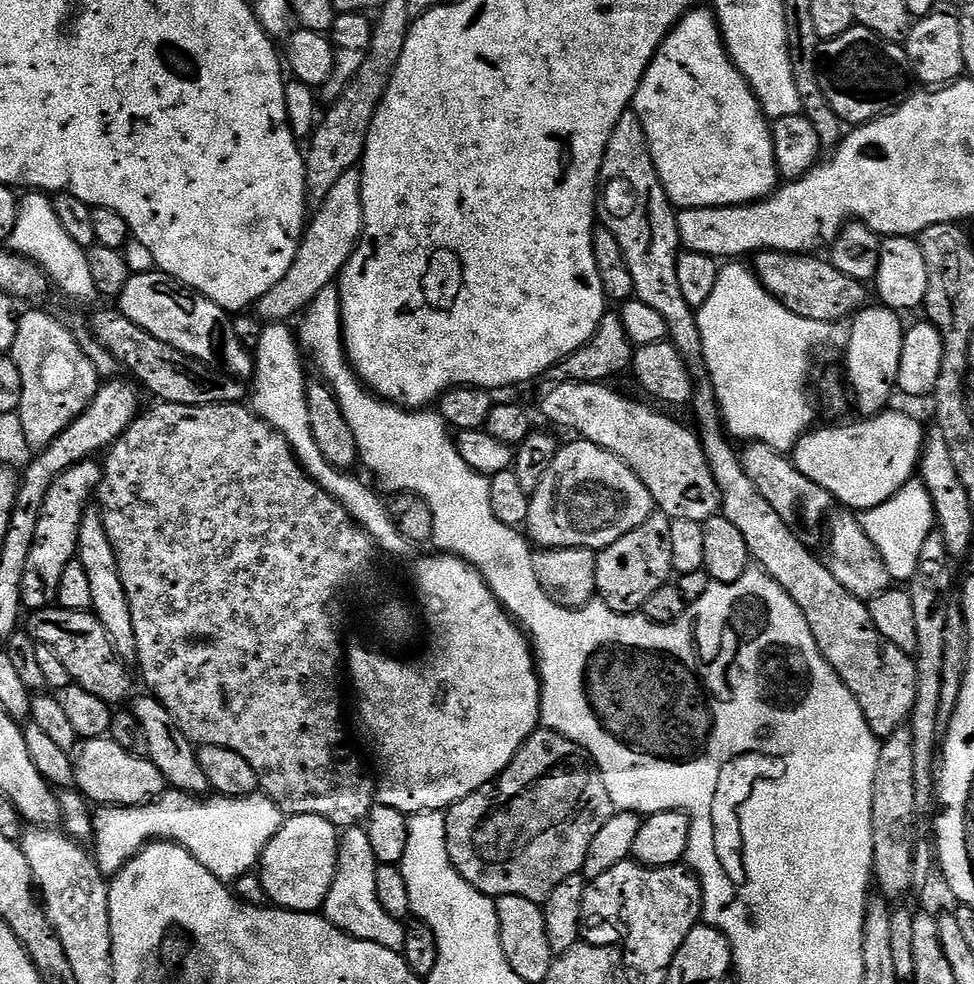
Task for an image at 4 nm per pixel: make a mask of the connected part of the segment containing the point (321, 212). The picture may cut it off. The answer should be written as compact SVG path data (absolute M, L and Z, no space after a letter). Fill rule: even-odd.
M359 167L346 170L346 174L342 174L342 178L338 178L338 183L332 187L330 194L326 194L326 198L317 207L320 209L317 212L315 209L311 213L294 262L290 266L290 270L286 270L286 278L282 278L282 282L278 282L278 286L274 286L274 290L266 290L266 294L262 294L262 298L257 300L254 305L255 315L259 316L261 321L284 320L280 322L288 322L291 316L293 318L299 317L304 309L308 307L308 304L314 302L314 298L318 298L320 291L326 290L326 286L337 283L340 273L344 271L346 262L354 254L354 250L360 242L361 234L364 233L361 186L362 178L360 177Z

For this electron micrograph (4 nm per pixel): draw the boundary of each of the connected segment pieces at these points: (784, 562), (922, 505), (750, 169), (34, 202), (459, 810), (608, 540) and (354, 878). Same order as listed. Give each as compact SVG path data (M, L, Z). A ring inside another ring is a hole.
M711 383L695 385L690 409L696 415L695 431L700 437L700 445L710 464L710 474L718 486L720 512L742 533L742 538L750 550L752 560L802 610L818 650L830 662L830 666L846 682L850 694L858 702L870 730L878 738L893 736L912 719L914 698L918 698L918 674L916 661L894 642L886 642L870 619L870 610L865 601L859 600L828 569L827 563L820 560L799 540L797 529L792 528L770 507L770 502L762 498L758 486L750 482L746 470L742 470L740 455L735 443L730 439L720 414L720 404L716 400L716 390Z
M919 479L909 480L898 494L894 494L882 506L867 509L859 517L862 530L866 530L866 538L878 546L878 554L882 554L882 562L886 562L886 570L890 570L893 581L907 582L914 574L914 566L918 566L918 553L926 538L934 531L936 515L930 494Z
M693 8L668 31L630 105L646 130L658 178L677 209L755 204L778 187L772 124L760 109L760 99L728 57L715 11L705 8Z
M32 190L27 193L28 197L21 199L18 204L18 218L16 219L16 225L14 226L14 230L12 231L12 237L7 242L7 247L11 249L11 251L16 252L19 256L24 256L28 260L33 260L37 266L43 270L48 275L49 281L53 285L56 284L61 288L62 291L65 292L66 295L69 296L72 300L92 300L97 299L98 293L96 291L96 287L94 286L94 278L90 275L90 262L88 261L88 253L85 249L82 249L78 246L78 242L74 242L74 238L70 238L70 234L66 234L66 229L62 227L62 222L58 222L58 214L54 214L54 206L52 205L51 199L45 193L39 190Z
M541 727L496 779L447 809L446 850L458 874L482 894L530 898L530 902L543 905L554 894L554 886L583 873L590 842L610 822L613 811L610 790L606 790L606 782L588 751L570 738Z
M583 438L573 439L573 444L565 443L556 452L550 470L546 470L538 490L530 493L530 514L526 525L526 535L537 549L541 548L590 548L599 550L618 542L622 534L630 534L634 526L642 526L650 518L654 505L650 490L642 486L638 474L626 466L622 458L610 454L604 448L594 446L594 442Z
M363 827L343 829L334 886L330 886L330 894L326 894L322 915L331 924L338 926L338 930L354 938L366 942L378 942L378 946L386 946L390 950L400 952L404 946L405 925L399 920L390 918L390 914L386 914L386 910L382 910L382 905L378 903L378 894L374 887L376 865L374 849L371 848L370 838L366 838Z

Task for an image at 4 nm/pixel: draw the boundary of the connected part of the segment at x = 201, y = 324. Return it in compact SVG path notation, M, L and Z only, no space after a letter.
M159 270L146 274L131 273L126 286L122 286L120 291L118 311L130 318L134 326L142 326L146 334L154 334L158 342L166 342L166 346L174 346L174 350L182 350L182 354L221 368L223 372L237 376L239 380L249 379L253 353L242 346L242 342L238 342L232 316L201 292L178 283L173 276Z

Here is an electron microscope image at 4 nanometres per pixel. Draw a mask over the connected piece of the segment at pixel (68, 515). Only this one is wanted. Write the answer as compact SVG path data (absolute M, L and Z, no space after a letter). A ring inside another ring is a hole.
M91 458L58 474L50 490L46 490L46 502L42 502L42 514L38 514L38 534L34 538L34 547L30 549L30 558L26 561L25 577L22 578L21 598L25 609L51 608L57 603L62 570L66 570L71 560L77 559L76 547L82 518L89 511L88 499L91 496L93 499L103 476L103 467Z

